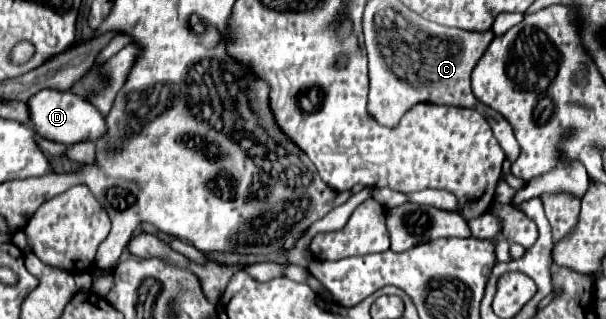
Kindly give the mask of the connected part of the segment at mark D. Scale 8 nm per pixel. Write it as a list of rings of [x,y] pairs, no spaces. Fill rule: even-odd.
[[[41,90],[37,94],[33,94],[27,100],[29,106],[29,120],[31,120],[31,128],[53,142],[61,142],[65,146],[77,144],[81,140],[97,140],[97,136],[105,134],[105,118],[103,114],[87,100],[83,100],[81,96],[73,94],[73,92],[61,92],[61,90]]]

